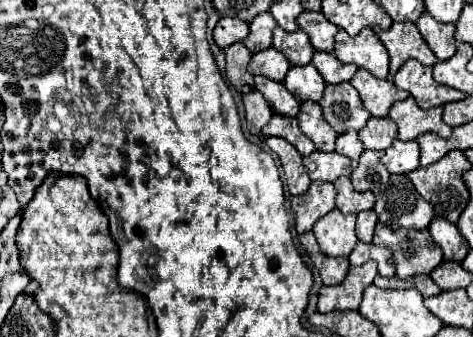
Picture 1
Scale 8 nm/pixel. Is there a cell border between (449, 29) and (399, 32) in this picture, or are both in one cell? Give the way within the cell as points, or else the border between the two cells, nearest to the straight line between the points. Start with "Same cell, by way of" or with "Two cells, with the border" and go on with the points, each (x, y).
Two cells, with the border (415, 23), (423, 40), (427, 42), (433, 54), (438, 58), (438, 61)

